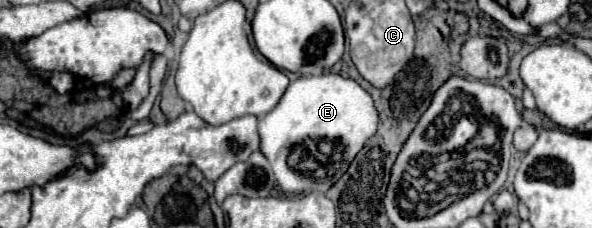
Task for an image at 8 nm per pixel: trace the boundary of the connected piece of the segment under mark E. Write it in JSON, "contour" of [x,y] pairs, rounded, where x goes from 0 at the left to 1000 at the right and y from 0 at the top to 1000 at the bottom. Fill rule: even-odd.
{"contour":[[[549,311],[542,329],[522,329],[505,338],[488,364],[485,399],[478,408],[475,443],[465,461],[461,487],[454,487],[448,513],[438,522],[438,592],[441,592],[441,662],[454,697],[465,785],[475,811],[481,846],[512,846],[529,829],[529,794],[519,794],[488,724],[488,671],[495,662],[495,636],[505,618],[525,610],[559,610],[559,618],[583,618],[583,697],[576,715],[576,741],[563,768],[563,794],[576,776],[590,715],[600,697],[600,680],[617,645],[617,627],[637,583],[640,557],[640,504],[633,478],[633,452],[627,417],[596,346],[579,338],[563,311]]]}

